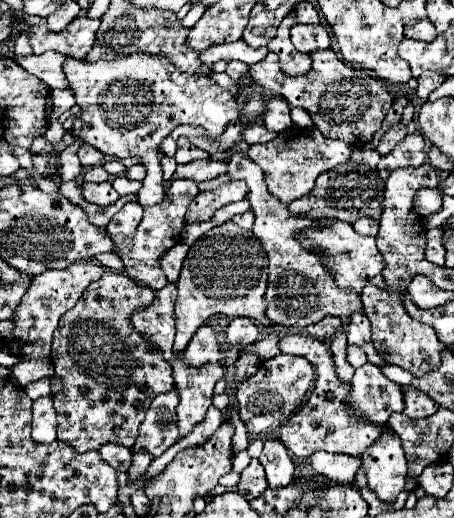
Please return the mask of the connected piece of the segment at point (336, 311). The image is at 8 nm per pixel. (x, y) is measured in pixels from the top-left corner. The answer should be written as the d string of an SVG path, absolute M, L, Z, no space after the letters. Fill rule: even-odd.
M233 152L231 158L225 160L225 164L227 164L227 176L231 180L245 180L249 186L247 200L251 204L251 210L255 212L253 234L261 240L261 244L271 260L269 282L267 282L267 292L265 292L265 304L267 304L265 312L267 312L269 320L273 320L273 326L305 328L313 322L319 322L321 318L325 318L329 314L339 316L343 322L347 322L353 312L363 310L359 294L337 288L333 274L329 274L323 268L321 260L311 250L303 248L295 240L295 232L311 226L313 220L295 218L283 202L279 202L275 196L269 194L265 176L253 160Z

